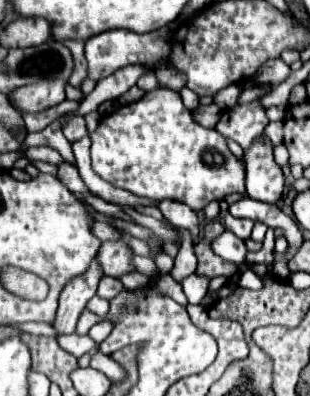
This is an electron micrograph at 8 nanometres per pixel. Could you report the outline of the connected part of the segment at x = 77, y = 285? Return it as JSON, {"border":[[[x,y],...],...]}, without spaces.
{"border":[[[94,260],[94,264],[90,264],[90,268],[82,276],[76,276],[74,280],[70,280],[70,284],[66,284],[66,288],[62,288],[60,306],[58,306],[58,314],[54,320],[54,326],[60,334],[74,332],[78,316],[86,308],[88,300],[96,294],[98,280],[102,276],[104,272],[102,268],[98,268],[98,260]]]}

